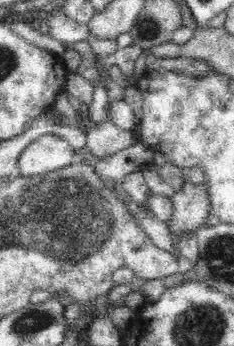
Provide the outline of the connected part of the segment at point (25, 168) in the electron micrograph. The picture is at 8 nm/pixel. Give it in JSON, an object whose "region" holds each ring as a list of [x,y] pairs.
{"region":[[[51,133],[28,144],[18,158],[19,175],[37,175],[72,164],[74,148],[70,142]]]}

